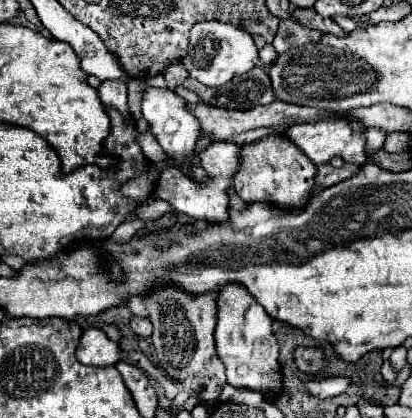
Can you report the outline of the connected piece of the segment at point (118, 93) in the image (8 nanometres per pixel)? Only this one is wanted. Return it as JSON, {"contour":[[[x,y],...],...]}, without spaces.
{"contour":[[[105,80],[101,82],[101,86],[97,88],[99,92],[99,98],[103,104],[113,104],[115,108],[119,108],[119,112],[127,118],[129,112],[127,112],[127,86],[119,80]]]}

